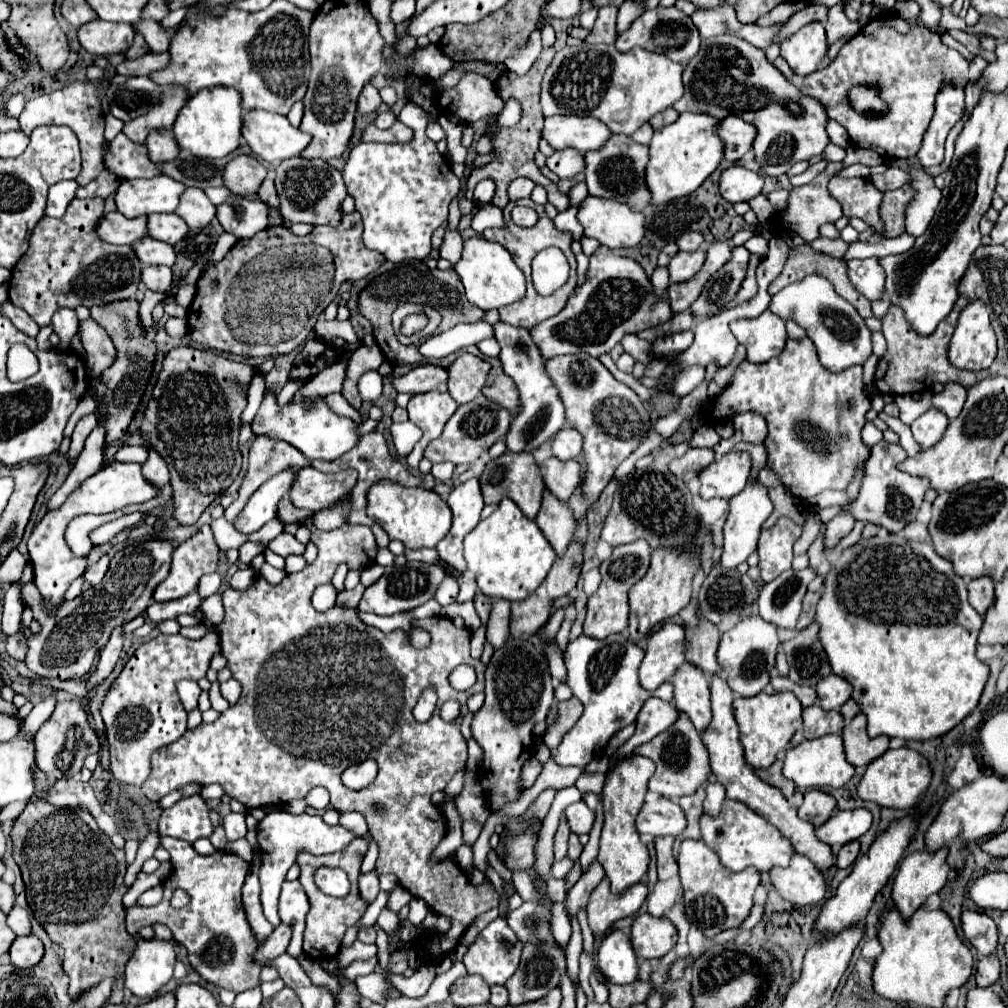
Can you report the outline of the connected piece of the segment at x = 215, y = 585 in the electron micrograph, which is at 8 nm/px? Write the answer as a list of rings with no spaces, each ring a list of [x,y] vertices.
[[[208,573],[208,575],[204,575],[204,577],[200,579],[198,593],[202,595],[202,599],[206,599],[206,597],[218,593],[220,585],[222,585],[222,577],[220,577],[220,573]]]

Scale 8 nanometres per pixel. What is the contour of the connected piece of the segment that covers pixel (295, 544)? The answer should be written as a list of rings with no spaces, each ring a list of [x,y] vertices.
[[[282,531],[276,539],[272,539],[268,543],[268,549],[278,553],[280,557],[288,557],[288,555],[302,555],[306,547],[300,541],[296,541],[294,535],[288,535],[288,533]]]

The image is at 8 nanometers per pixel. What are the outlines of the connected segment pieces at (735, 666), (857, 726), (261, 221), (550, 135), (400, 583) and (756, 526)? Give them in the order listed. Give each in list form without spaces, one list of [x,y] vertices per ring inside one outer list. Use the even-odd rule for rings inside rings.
[[[760,615],[744,617],[734,629],[726,631],[720,637],[720,647],[718,647],[718,663],[726,673],[728,687],[742,695],[742,697],[752,697],[760,693],[768,681],[770,681],[770,669],[774,669],[774,657],[776,657],[776,647],[778,647],[778,627],[774,623],[764,621]]]
[[[858,713],[852,723],[842,733],[844,739],[844,755],[848,763],[854,767],[864,767],[872,759],[880,757],[888,749],[888,741],[872,741],[866,733],[866,719]]]
[[[232,195],[216,209],[222,227],[238,239],[248,239],[268,227],[268,207],[262,201],[248,201]]]
[[[566,115],[548,117],[542,131],[542,137],[548,139],[548,143],[554,149],[574,147],[582,153],[590,149],[602,149],[604,143],[610,139],[610,135],[612,131],[596,117],[566,117]]]
[[[408,563],[404,567],[388,567],[386,573],[364,591],[364,597],[358,603],[358,609],[364,613],[376,613],[376,615],[394,615],[400,611],[410,611],[410,609],[426,603],[428,599],[432,599],[444,577],[446,577],[446,573],[440,565]]]
[[[752,479],[742,493],[730,499],[730,513],[724,525],[724,553],[722,553],[722,565],[728,569],[736,569],[740,563],[748,559],[750,553],[756,551],[758,537],[762,531],[762,523],[770,517],[774,505],[768,497],[768,487],[762,485],[758,479]]]

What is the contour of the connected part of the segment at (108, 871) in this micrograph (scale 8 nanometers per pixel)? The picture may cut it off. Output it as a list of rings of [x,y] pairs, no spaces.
[[[28,801],[22,815],[12,827],[14,861],[22,869],[26,897],[36,921],[46,929],[48,937],[64,949],[64,971],[70,977],[70,997],[94,987],[106,977],[116,977],[132,957],[136,939],[124,929],[122,897],[128,891],[124,885],[126,861],[124,851],[116,849],[110,837],[98,829],[94,817],[84,807],[56,807],[44,801]]]

